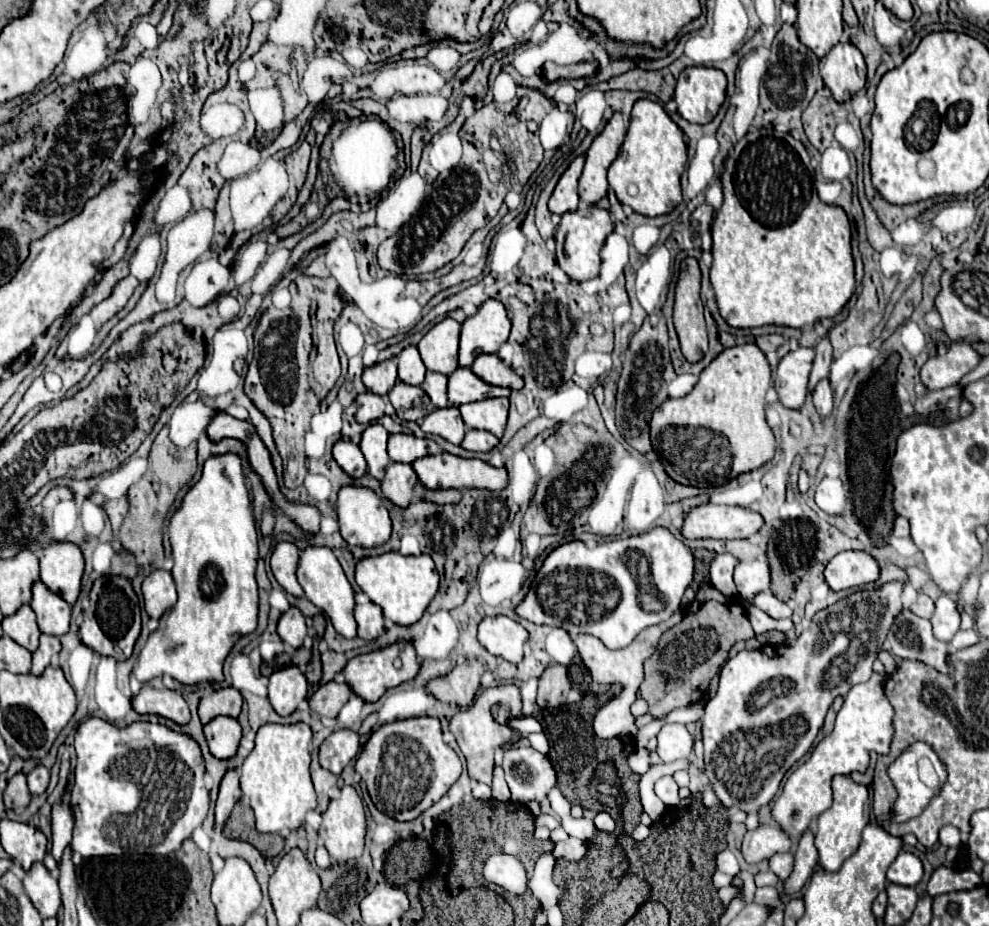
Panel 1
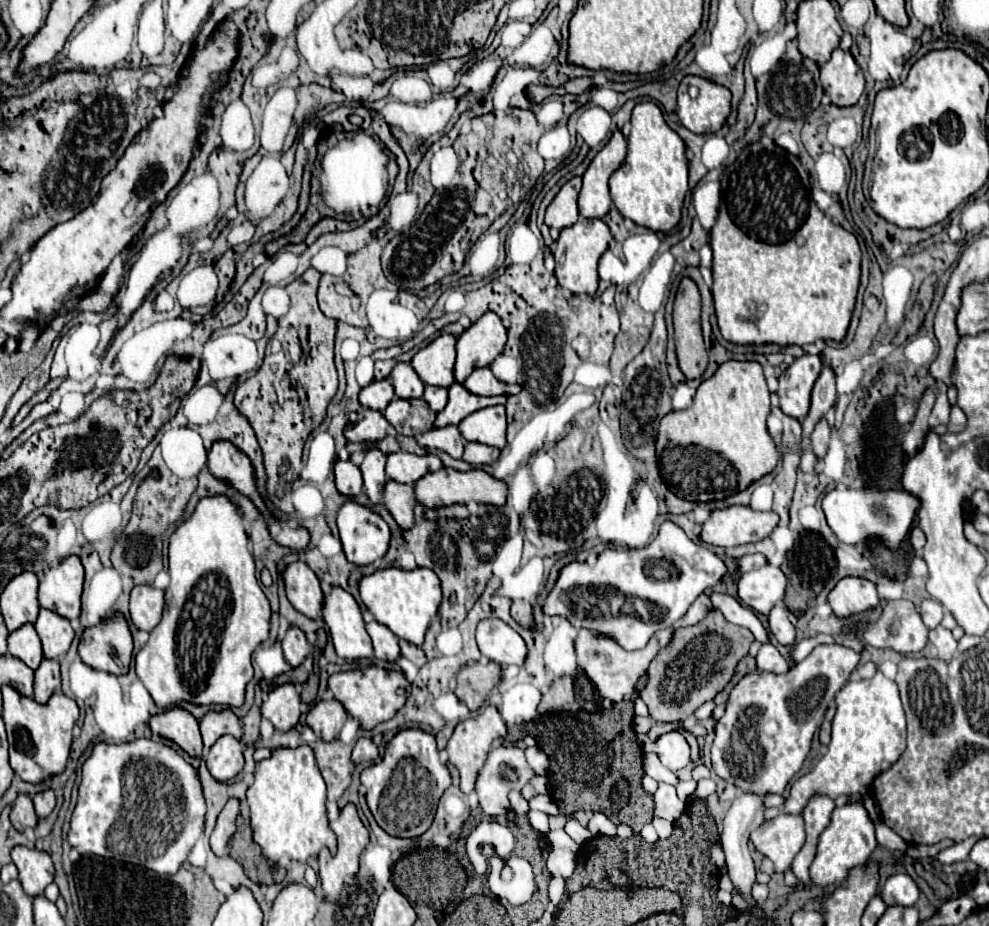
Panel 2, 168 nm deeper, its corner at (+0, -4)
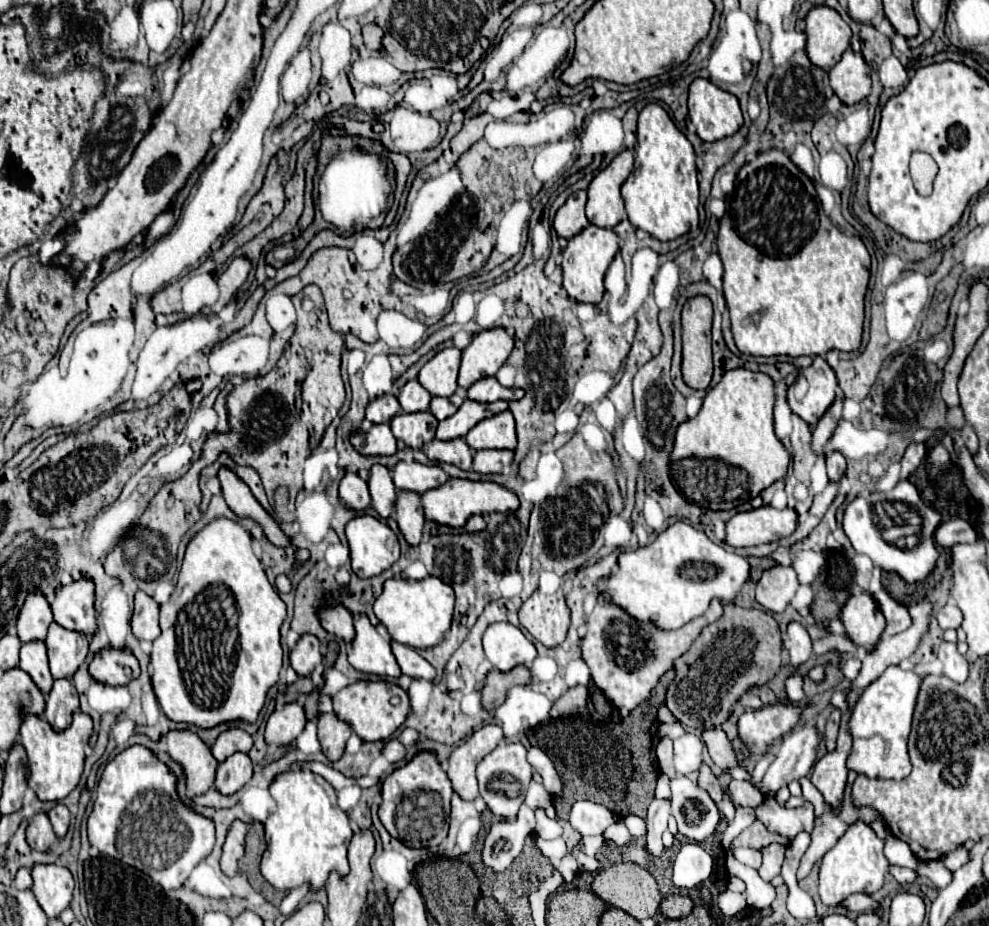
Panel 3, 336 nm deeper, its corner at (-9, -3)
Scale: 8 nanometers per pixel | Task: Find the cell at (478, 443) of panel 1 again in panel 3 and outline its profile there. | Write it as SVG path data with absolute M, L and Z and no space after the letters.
M480 450L474 454L474 472L478 474L502 474L514 460L510 450Z

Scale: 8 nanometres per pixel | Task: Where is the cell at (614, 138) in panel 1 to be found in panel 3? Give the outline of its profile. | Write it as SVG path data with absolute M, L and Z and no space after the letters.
M624 150L590 182L586 204L586 216L590 224L598 228L614 228L626 216L620 188L630 176L632 164L632 150Z

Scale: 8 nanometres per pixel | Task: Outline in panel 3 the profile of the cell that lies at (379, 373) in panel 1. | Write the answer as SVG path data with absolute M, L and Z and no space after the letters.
M386 394L386 396L380 396L380 398L372 400L366 408L366 418L372 424L386 424L398 414L402 414L402 408L392 394Z

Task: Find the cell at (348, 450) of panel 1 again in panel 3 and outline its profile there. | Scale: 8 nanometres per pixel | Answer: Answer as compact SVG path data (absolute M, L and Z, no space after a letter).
M346 474L340 482L340 500L350 510L366 510L370 506L368 484L358 474Z

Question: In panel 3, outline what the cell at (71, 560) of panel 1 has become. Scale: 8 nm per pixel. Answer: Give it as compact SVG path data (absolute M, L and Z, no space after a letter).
M86 578L60 588L52 602L54 622L66 630L94 636L98 632L94 612L94 584Z

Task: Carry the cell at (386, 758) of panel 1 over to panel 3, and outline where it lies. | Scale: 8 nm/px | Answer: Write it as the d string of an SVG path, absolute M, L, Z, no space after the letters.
M422 752L406 766L394 770L382 784L382 804L378 810L380 822L388 834L408 848L436 848L448 836L452 784L446 772L436 762L436 756Z

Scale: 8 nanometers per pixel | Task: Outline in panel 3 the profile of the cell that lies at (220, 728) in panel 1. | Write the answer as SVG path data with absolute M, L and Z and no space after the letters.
M236 752L230 756L226 762L218 766L216 772L216 790L222 796L232 796L236 794L248 780L252 778L252 762L246 754Z

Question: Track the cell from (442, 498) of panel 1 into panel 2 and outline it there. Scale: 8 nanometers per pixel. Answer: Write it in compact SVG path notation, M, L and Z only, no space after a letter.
M449 505L449 507L441 507L441 509L435 509L437 517L455 517L455 519L463 519L463 517L469 517L469 511L465 505Z

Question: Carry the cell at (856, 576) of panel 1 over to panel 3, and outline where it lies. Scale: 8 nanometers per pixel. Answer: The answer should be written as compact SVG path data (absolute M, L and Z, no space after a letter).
M868 592L852 594L842 608L842 624L850 640L872 652L884 632L884 616Z

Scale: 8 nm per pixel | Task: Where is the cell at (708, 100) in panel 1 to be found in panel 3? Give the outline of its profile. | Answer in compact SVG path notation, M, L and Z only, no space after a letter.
M696 78L690 84L688 112L692 124L696 126L696 134L704 142L716 142L734 136L742 126L738 98L704 78Z

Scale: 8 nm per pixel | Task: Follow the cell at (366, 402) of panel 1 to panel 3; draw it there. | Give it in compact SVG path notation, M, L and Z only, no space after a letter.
M372 424L368 432L354 432L350 444L362 456L392 456L396 454L396 438L388 424Z

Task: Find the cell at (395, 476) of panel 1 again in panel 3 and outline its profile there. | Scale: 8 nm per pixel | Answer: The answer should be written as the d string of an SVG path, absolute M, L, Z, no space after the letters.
M402 490L398 492L396 522L404 540L410 546L418 546L424 526L424 512L422 512L420 496L416 492L402 492Z

